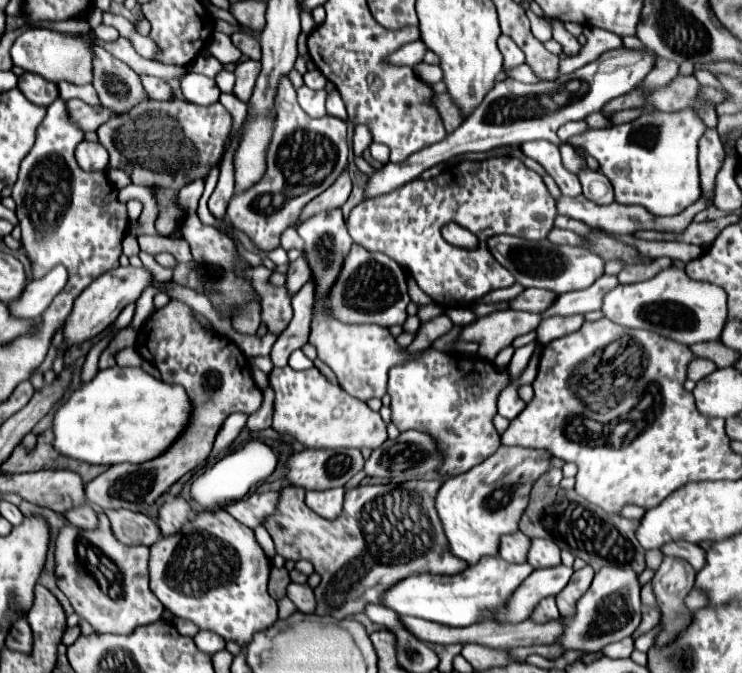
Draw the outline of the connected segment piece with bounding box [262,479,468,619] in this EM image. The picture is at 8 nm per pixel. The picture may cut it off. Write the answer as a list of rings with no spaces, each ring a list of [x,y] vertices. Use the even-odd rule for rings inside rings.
[[[422,479],[398,485],[360,485],[346,491],[342,513],[332,521],[306,507],[302,487],[284,487],[274,515],[268,515],[262,525],[274,539],[278,555],[292,561],[306,559],[322,577],[320,587],[314,589],[318,599],[316,613],[344,619],[364,613],[370,603],[384,605],[382,593],[410,575],[456,575],[468,569],[446,547],[446,535],[434,507],[440,485],[442,481]]]

